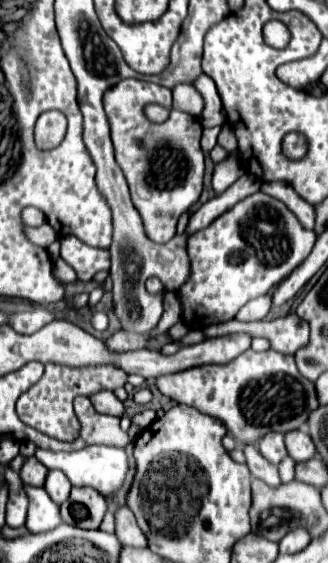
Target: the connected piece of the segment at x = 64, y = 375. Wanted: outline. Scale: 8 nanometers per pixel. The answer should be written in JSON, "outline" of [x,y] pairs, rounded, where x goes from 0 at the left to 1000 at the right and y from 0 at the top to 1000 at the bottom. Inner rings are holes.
{"outline":[[[140,647],[140,661],[128,675],[107,682],[55,707],[49,732],[61,746],[159,778],[183,783],[220,785],[235,778],[244,764],[244,751],[226,735],[223,710],[232,703],[280,703],[305,693],[348,693],[360,686],[384,682],[384,661],[341,654],[341,650],[293,650],[293,654],[207,654],[207,650],[171,650]],[[220,767],[232,774],[220,774]]]}

